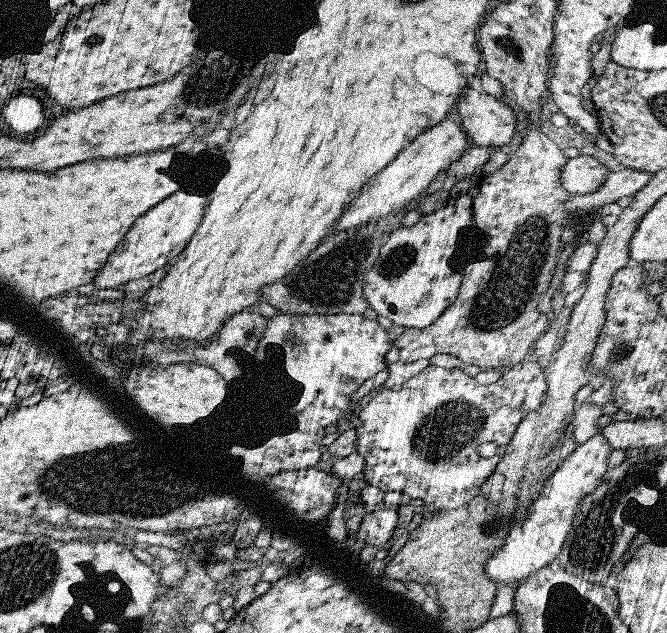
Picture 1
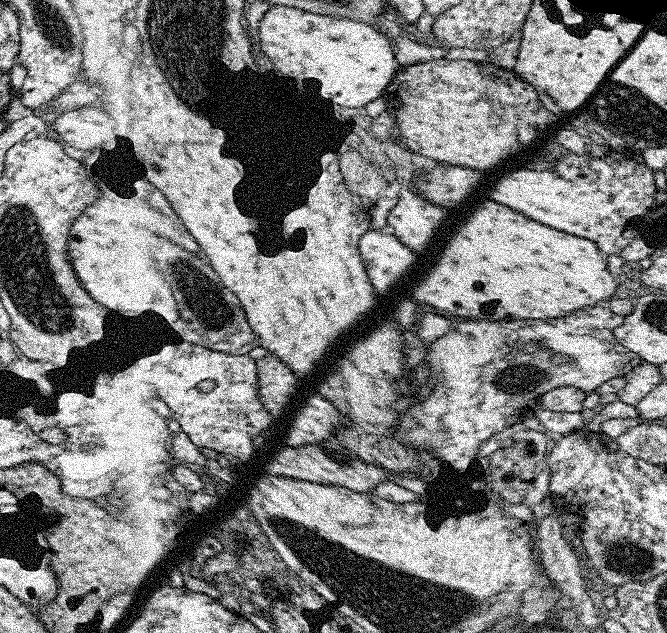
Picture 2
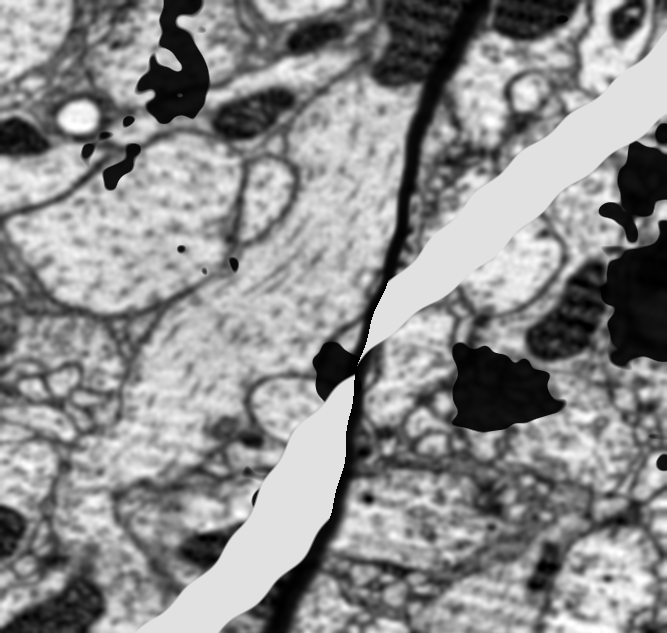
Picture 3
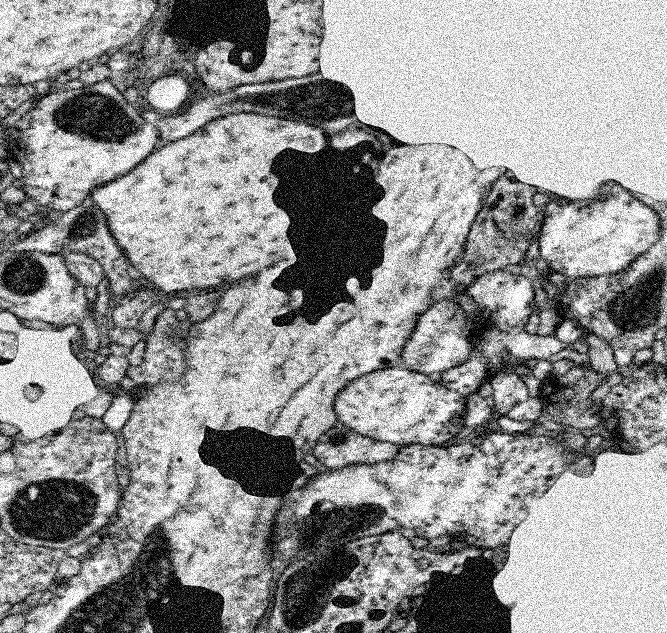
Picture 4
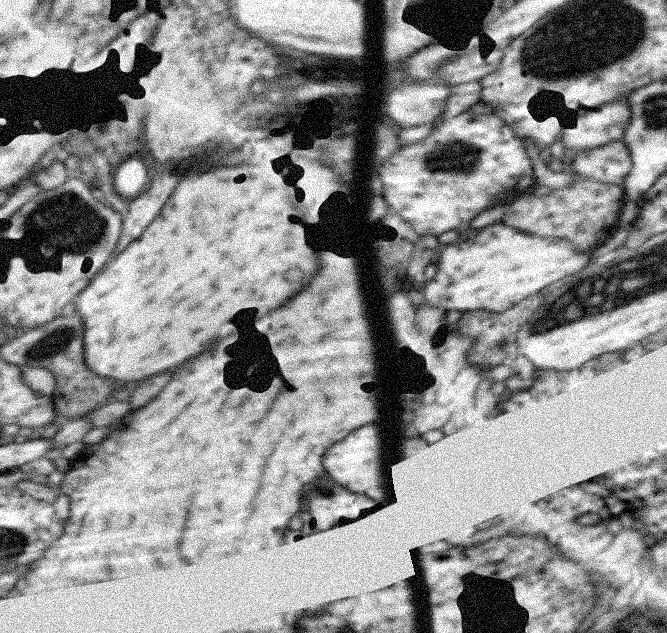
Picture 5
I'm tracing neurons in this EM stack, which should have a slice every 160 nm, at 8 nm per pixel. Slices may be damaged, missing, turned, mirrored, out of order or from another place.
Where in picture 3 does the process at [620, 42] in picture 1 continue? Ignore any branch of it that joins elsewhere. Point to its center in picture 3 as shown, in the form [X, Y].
[621, 12]

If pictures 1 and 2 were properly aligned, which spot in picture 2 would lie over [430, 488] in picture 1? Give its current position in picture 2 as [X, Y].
[115, 481]

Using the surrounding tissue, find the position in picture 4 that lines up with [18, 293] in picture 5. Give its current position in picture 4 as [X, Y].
[44, 176]

